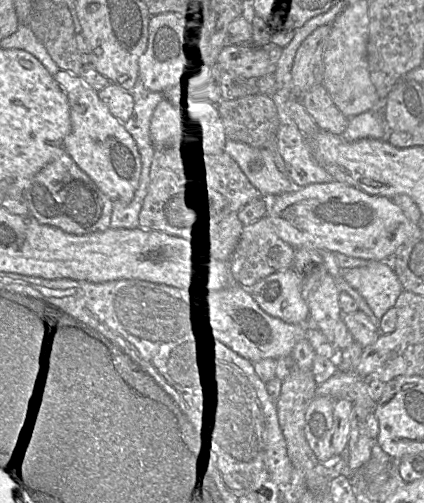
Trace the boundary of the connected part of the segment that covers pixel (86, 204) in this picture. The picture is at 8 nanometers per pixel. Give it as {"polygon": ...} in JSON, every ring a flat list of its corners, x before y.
{"polygon":[[67,153,60,154,38,171,28,181,21,198,28,208,28,214,40,224,58,228,68,234,86,235,110,227,112,200]]}

